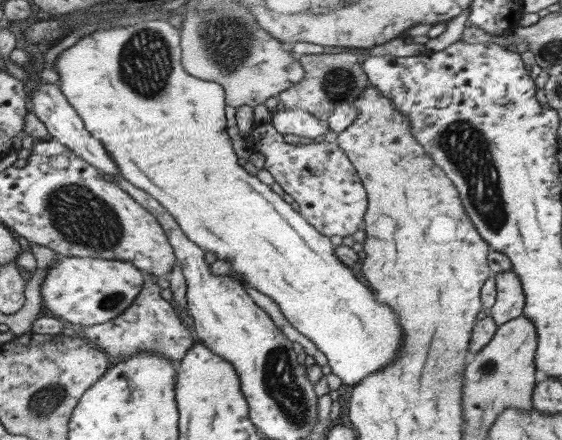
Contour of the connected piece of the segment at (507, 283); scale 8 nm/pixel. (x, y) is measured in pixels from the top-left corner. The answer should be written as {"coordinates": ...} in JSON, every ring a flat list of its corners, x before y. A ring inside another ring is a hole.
{"coordinates":[[513,270,494,273,495,302,489,308,490,317,498,326,522,315,524,294,520,280]]}

